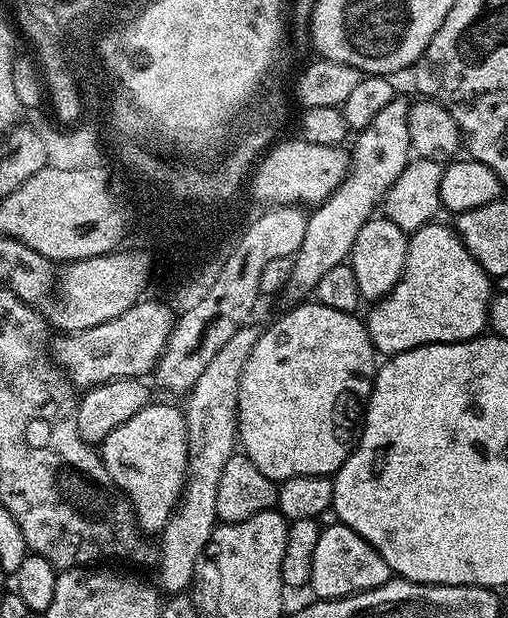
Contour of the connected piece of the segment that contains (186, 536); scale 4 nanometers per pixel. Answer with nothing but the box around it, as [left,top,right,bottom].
[157,323,260,594]

